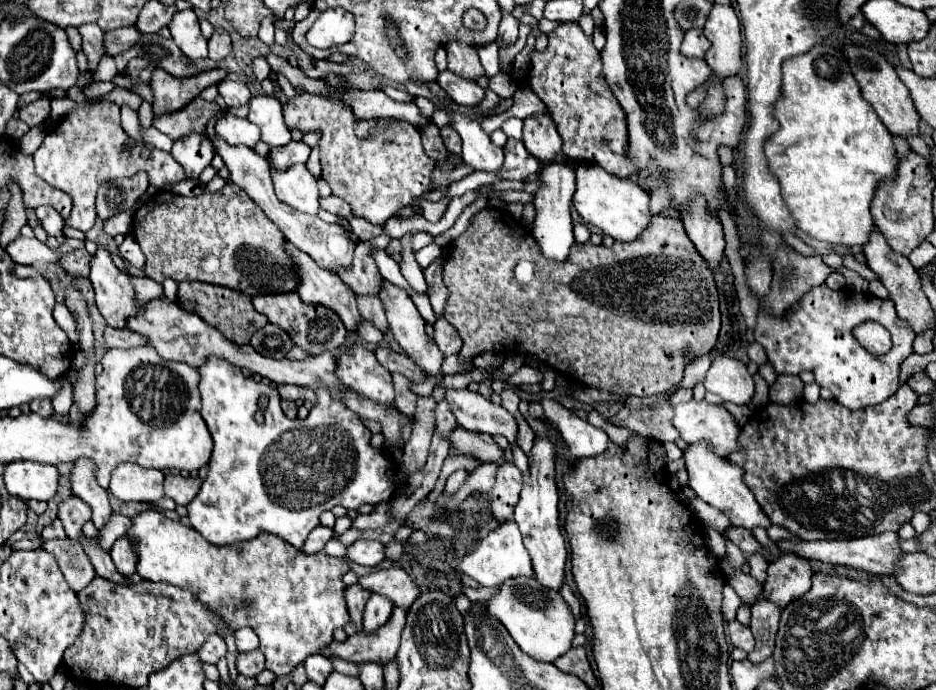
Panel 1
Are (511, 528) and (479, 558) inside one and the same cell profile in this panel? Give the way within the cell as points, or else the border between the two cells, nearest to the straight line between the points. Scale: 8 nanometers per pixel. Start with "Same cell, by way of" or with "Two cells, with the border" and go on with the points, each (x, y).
Same cell, by way of (490, 550)

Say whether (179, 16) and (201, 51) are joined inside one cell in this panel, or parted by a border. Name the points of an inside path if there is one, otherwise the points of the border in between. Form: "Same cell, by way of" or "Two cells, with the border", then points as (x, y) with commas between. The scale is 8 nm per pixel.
Same cell, by way of (196, 50)

